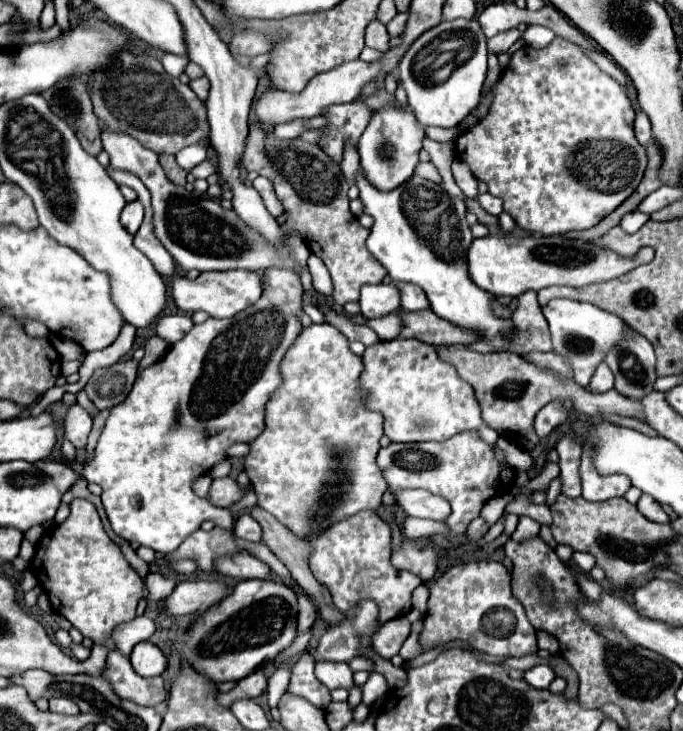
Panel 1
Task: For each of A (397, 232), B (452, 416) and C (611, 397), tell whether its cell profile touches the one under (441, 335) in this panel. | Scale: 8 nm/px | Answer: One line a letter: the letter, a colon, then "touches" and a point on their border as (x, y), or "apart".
A: touches (452, 323)
B: touches (417, 339)
C: touches (452, 342)

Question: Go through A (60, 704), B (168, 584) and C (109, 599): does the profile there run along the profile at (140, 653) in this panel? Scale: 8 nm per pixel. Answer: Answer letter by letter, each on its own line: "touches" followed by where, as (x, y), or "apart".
A: apart
B: apart
C: apart

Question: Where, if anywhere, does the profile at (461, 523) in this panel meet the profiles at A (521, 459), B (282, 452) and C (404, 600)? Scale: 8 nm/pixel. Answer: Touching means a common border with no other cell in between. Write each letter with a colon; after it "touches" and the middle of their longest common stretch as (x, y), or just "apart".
A: touches (504, 457)
B: touches (381, 469)
C: apart

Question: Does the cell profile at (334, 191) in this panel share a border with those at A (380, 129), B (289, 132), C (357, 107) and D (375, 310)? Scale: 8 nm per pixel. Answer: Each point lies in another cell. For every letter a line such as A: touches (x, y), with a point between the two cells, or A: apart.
A: apart
B: touches (281, 139)
C: touches (326, 154)
D: touches (365, 285)

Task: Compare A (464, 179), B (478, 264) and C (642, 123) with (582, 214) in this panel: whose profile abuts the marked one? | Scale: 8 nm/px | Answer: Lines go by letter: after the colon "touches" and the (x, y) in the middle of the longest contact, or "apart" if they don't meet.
A: touches (469, 168)
B: touches (543, 235)
C: touches (634, 132)

